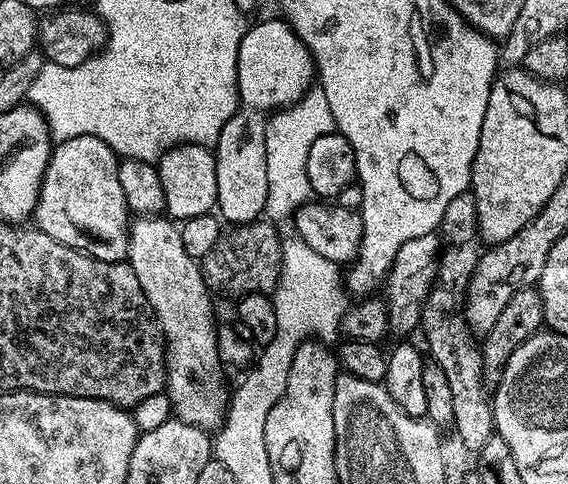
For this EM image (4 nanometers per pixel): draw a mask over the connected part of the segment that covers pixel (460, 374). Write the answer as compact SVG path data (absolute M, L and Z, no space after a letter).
M468 190L464 194L452 198L452 202L448 202L448 210L444 210L444 218L440 225L440 236L445 243L447 240L454 248L443 247L441 249L438 258L438 275L430 291L427 292L426 299L422 302L420 332L426 335L426 344L430 347L429 359L438 364L440 370L444 370L444 374L448 377L448 386L452 389L453 431L458 431L458 436L468 451L478 454L485 443L496 434L496 429L494 427L494 406L488 395L488 388L486 392L485 382L487 383L487 381L484 379L482 371L482 350L475 333L470 331L470 325L467 324L466 317L462 313L466 299L466 287L476 270L476 262L478 261L477 255L470 256L469 250L462 248L465 244L472 243L478 236L478 215L476 214L473 192Z

